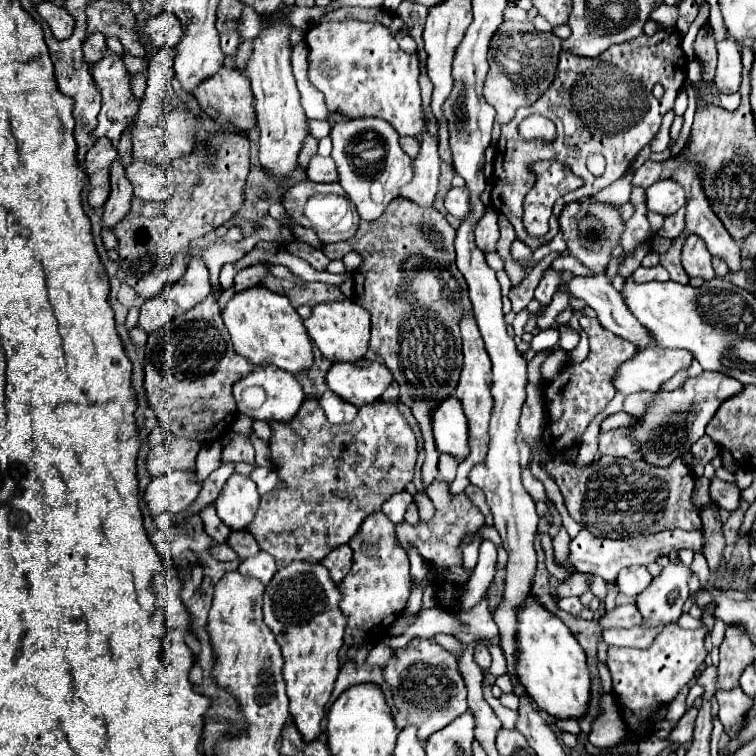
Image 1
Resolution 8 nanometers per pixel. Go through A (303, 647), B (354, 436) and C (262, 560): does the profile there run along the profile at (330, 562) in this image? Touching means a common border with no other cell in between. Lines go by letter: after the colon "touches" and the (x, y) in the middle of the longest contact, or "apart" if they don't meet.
A: touches (329, 574)
B: touches (332, 549)
C: apart

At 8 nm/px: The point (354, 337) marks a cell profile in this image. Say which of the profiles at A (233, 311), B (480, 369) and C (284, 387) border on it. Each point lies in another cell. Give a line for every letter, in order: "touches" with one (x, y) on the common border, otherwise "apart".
A: touches (306, 331)
B: apart
C: apart

